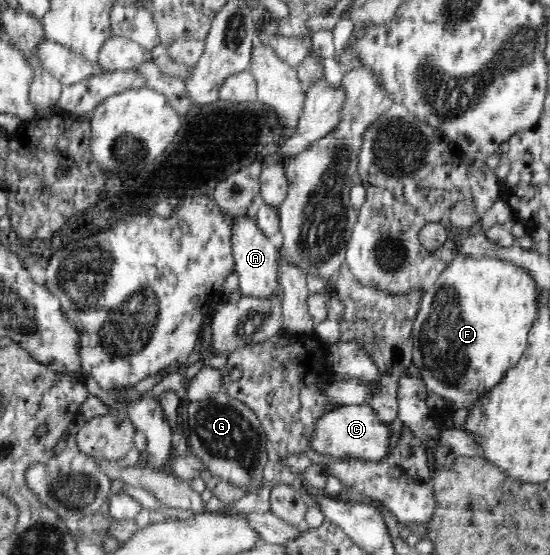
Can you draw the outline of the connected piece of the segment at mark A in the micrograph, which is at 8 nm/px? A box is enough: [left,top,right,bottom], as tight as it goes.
[232,215,283,304]

